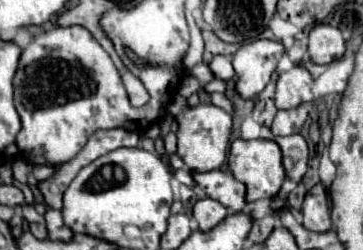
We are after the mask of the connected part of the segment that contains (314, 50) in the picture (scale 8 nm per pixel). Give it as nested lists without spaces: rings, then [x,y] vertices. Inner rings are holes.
[[[318,24],[310,30],[308,52],[312,62],[330,64],[338,60],[344,54],[344,50],[346,50],[346,44],[338,28],[332,28],[330,24]]]

